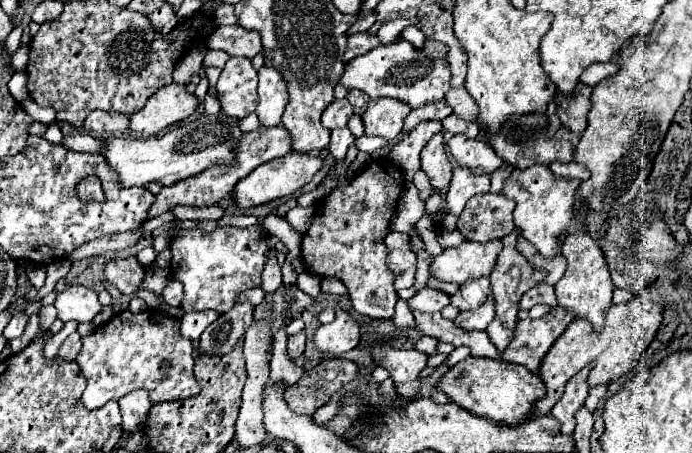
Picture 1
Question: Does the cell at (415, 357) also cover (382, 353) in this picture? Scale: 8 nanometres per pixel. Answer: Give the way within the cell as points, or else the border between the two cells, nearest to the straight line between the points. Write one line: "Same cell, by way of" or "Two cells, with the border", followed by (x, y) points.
Same cell, by way of (398, 356)

